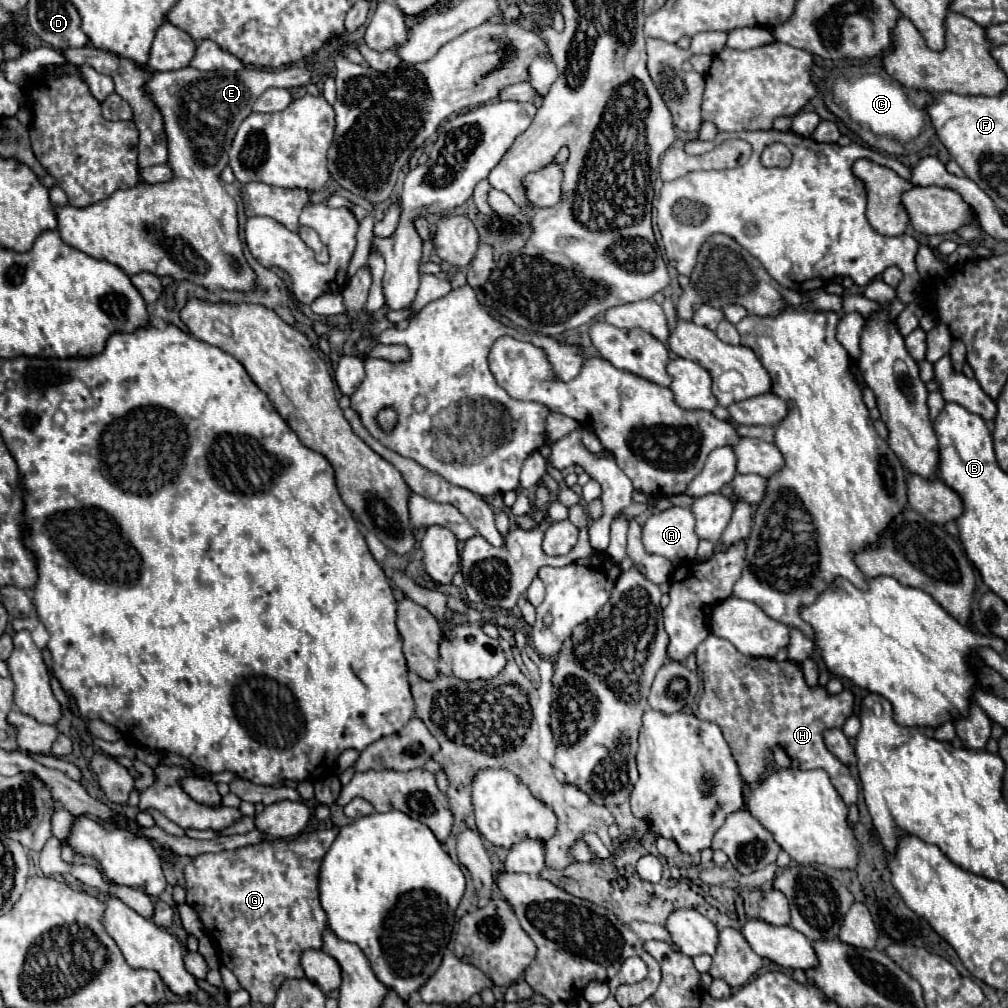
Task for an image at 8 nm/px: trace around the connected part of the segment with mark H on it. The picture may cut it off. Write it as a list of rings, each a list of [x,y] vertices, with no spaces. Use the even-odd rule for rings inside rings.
[[[715,634],[697,646],[695,658],[697,668],[703,672],[703,696],[699,700],[697,718],[721,728],[745,784],[755,784],[773,762],[775,748],[783,748],[789,758],[799,762],[799,768],[827,770],[847,806],[857,802],[857,780],[823,742],[825,730],[843,728],[845,720],[853,714],[855,694],[851,690],[829,694],[825,686],[809,688],[797,662],[745,658],[731,642]]]

